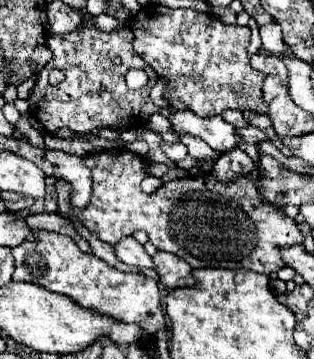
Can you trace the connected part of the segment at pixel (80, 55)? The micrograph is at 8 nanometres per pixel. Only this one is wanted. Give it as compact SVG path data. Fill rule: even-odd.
M82 22L82 34L66 34L56 40L56 34L50 34L46 44L52 52L52 60L40 72L36 86L28 98L30 116L38 120L46 132L56 134L60 128L70 128L74 132L92 132L96 128L126 130L136 128L148 122L148 116L158 112L150 100L150 86L144 86L142 92L130 90L126 86L126 72L132 68L142 68L150 76L154 72L134 50L132 50L132 30L126 26L114 34L104 34L92 28L90 22ZM122 56L122 64L116 66L114 58ZM58 68L64 72L64 80L56 86L48 82L48 70Z

